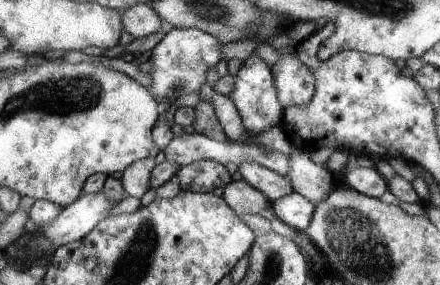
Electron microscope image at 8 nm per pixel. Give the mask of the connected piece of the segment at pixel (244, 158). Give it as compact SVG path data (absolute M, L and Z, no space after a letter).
M183 134L179 137L173 137L170 144L162 151L165 154L168 162L176 162L179 166L188 166L192 162L199 162L202 160L210 160L218 162L226 166L228 163L232 163L237 167L244 162L257 162L260 166L264 166L266 169L273 170L273 172L280 173L281 176L288 175L288 156L276 150L267 150L264 146L258 146L258 144L244 144L244 142L217 142L208 136L202 134Z

